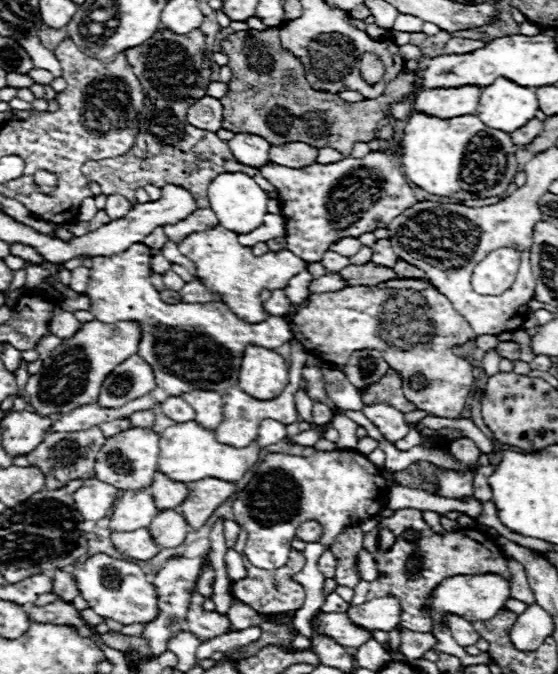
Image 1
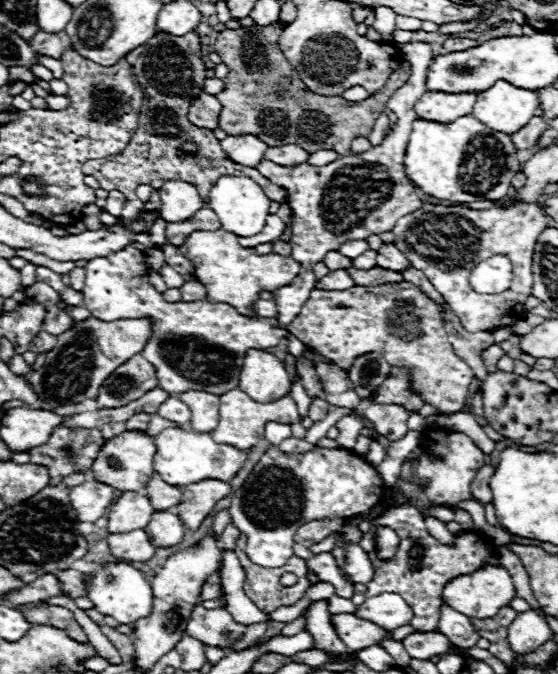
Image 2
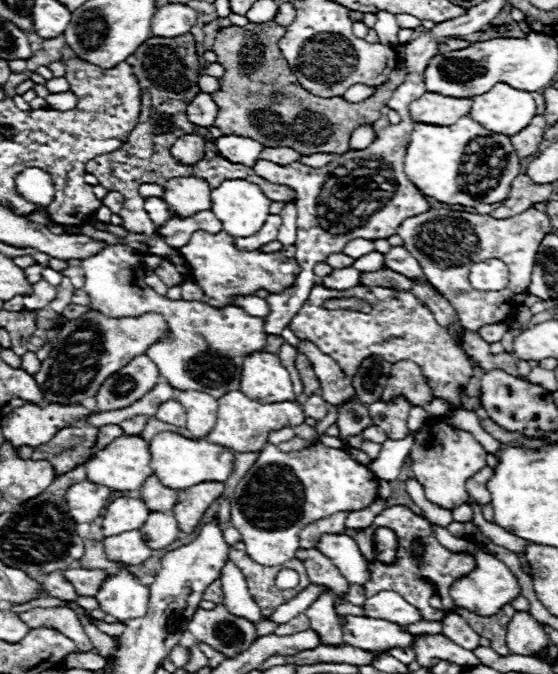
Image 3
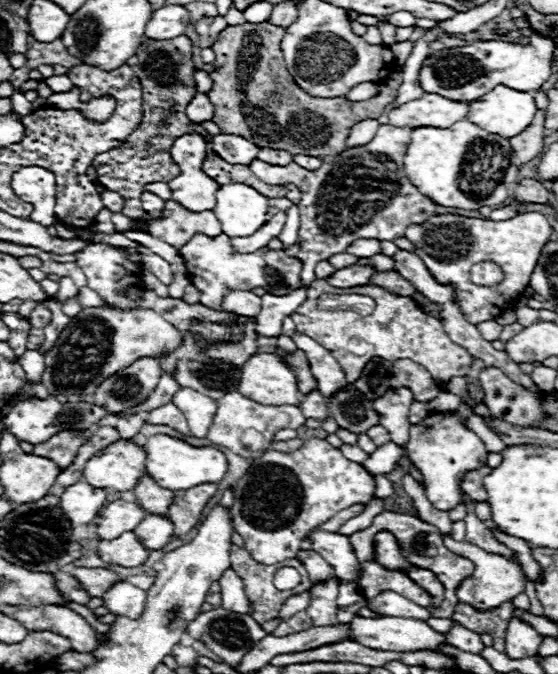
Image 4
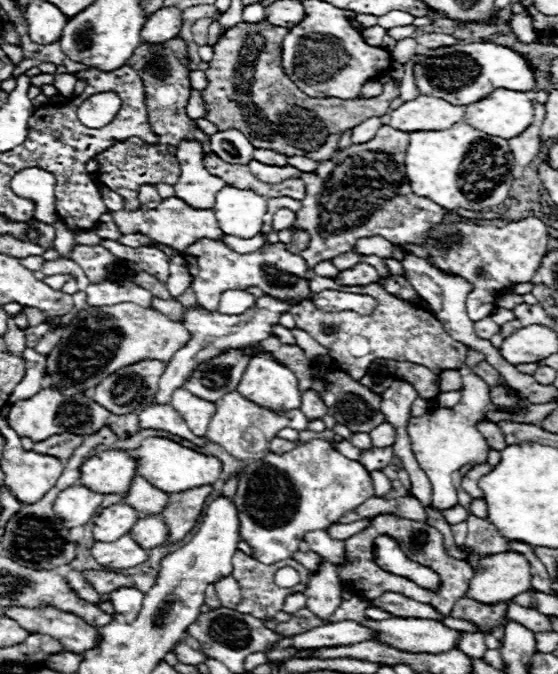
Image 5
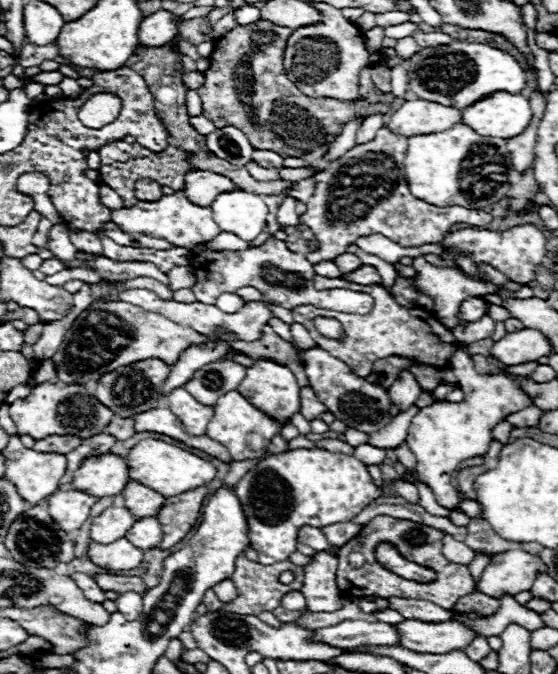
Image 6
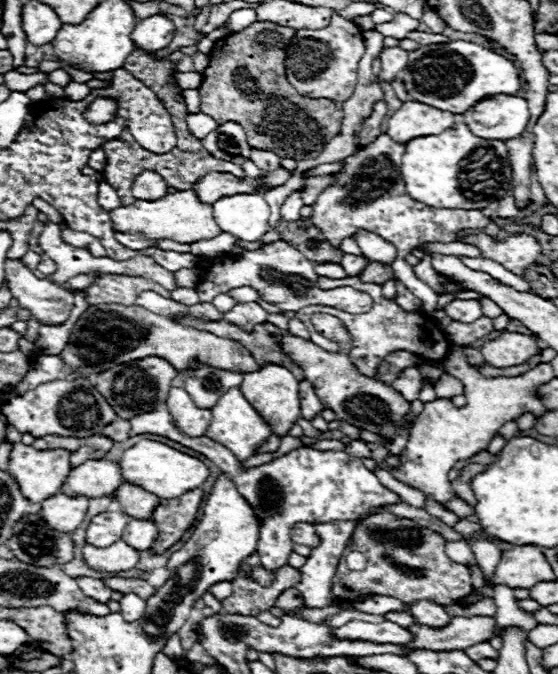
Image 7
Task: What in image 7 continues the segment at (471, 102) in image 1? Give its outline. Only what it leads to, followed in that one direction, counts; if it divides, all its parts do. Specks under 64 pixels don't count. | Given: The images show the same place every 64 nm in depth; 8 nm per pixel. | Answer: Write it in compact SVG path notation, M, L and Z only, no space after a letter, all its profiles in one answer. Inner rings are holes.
M410 100L404 102L400 110L396 110L388 120L388 134L396 142L408 142L418 136L440 134L456 124L460 116L450 114L448 110L438 110L434 106Z

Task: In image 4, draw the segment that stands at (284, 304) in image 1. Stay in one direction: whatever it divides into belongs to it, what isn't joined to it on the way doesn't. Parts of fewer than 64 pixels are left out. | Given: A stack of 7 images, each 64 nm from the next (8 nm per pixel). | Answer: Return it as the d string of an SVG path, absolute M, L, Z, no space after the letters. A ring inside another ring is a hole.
M230 292L224 298L224 310L242 316L256 316L262 310L262 300L252 292Z

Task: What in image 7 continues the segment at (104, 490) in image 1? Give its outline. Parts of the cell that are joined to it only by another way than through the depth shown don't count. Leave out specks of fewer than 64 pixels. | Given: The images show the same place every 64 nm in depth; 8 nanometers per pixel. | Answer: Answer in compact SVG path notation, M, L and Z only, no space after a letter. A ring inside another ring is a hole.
M58 492L54 498L46 498L40 504L40 516L52 526L52 530L74 532L88 512L88 502L90 498L86 496L66 496Z

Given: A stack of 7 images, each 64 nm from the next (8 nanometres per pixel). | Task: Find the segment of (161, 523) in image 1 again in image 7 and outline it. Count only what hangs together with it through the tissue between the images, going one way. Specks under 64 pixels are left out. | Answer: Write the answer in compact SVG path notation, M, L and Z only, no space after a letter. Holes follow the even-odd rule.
M132 520L126 526L124 536L122 536L124 542L128 542L132 548L136 548L140 552L150 550L152 542L156 542L156 538L158 538L158 530L152 520Z

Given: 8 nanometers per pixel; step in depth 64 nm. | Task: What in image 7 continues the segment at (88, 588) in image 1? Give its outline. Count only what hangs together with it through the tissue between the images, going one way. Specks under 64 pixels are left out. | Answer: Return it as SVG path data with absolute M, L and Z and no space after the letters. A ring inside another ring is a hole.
M124 594L120 600L120 612L126 622L134 622L136 618L142 618L146 610L146 602L138 594Z

